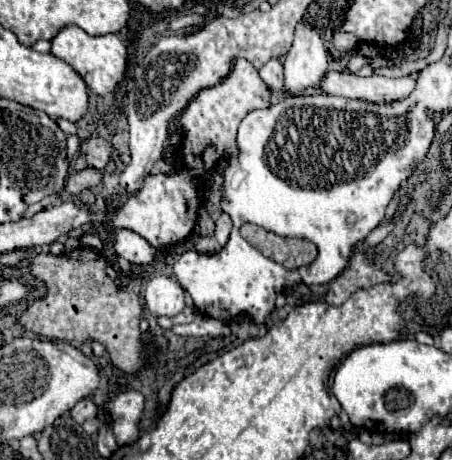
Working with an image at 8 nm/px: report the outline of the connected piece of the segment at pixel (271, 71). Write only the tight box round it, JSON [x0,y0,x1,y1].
[260,60,282,92]

